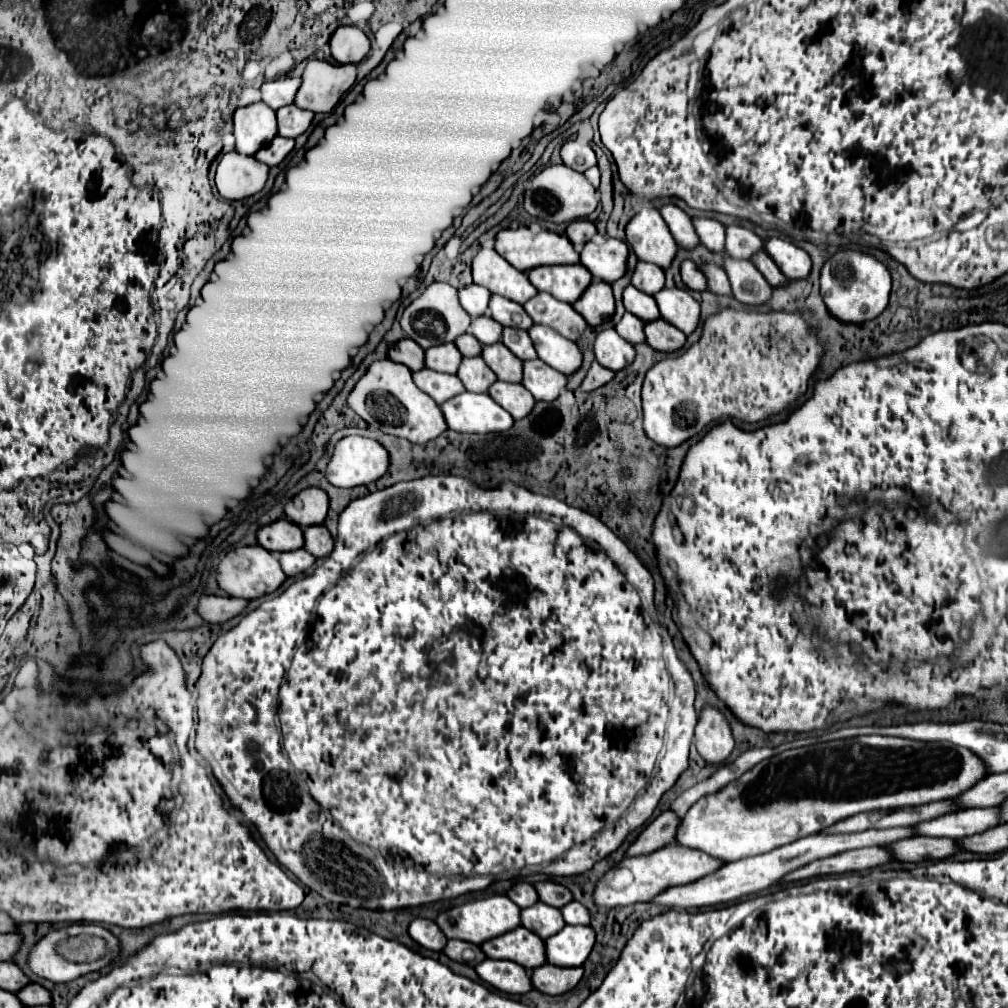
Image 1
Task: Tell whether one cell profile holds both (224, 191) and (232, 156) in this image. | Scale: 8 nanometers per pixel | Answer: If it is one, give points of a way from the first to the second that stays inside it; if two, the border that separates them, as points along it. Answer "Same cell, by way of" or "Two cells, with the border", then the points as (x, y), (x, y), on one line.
Same cell, by way of (228, 174)

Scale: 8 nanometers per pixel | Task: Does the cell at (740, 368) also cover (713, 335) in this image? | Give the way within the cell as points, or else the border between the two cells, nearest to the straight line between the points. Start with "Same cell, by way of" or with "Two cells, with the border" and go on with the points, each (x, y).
Same cell, by way of (729, 352)

